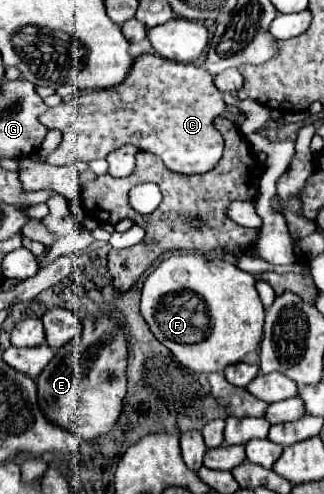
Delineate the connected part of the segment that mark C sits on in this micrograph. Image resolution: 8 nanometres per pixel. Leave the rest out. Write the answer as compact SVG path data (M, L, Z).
M143 54L123 84L77 94L73 100L49 108L39 116L39 122L63 132L63 142L47 156L53 166L105 158L115 148L133 144L157 154L173 172L203 174L219 162L223 152L223 138L213 128L213 118L221 116L223 110L223 96L203 68Z

